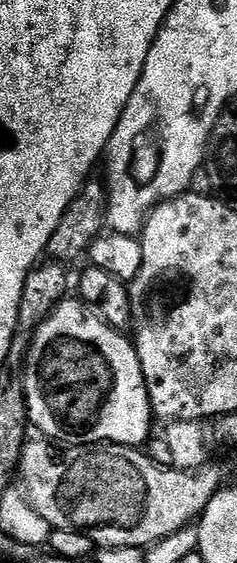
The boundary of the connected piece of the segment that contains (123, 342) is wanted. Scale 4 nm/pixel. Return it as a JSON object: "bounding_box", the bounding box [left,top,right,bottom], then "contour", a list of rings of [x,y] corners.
{"bounding_box":[25,299,155,447],"contour":[[[65,299],[61,301],[59,305],[54,307],[53,312],[50,314],[48,318],[46,318],[44,324],[40,326],[35,331],[35,334],[32,336],[31,339],[31,348],[29,351],[29,356],[27,358],[27,365],[28,365],[28,373],[25,379],[25,394],[27,395],[27,407],[29,408],[29,419],[34,430],[38,429],[38,434],[44,435],[46,438],[52,439],[54,442],[57,443],[68,443],[69,445],[99,445],[102,443],[108,443],[111,445],[132,445],[134,447],[141,447],[144,446],[144,441],[149,437],[149,428],[152,425],[155,425],[155,418],[153,415],[153,408],[151,407],[151,403],[149,402],[149,392],[147,391],[147,387],[145,386],[145,376],[143,375],[143,371],[141,370],[141,364],[139,363],[139,355],[137,354],[137,350],[135,348],[134,342],[132,340],[129,341],[125,338],[126,334],[122,332],[120,329],[112,329],[104,319],[102,319],[100,313],[97,312],[96,309],[89,308],[88,305],[85,304],[84,301],[80,299]]]}

